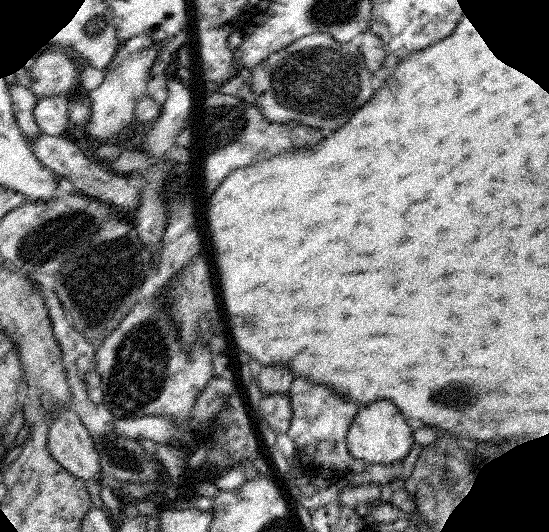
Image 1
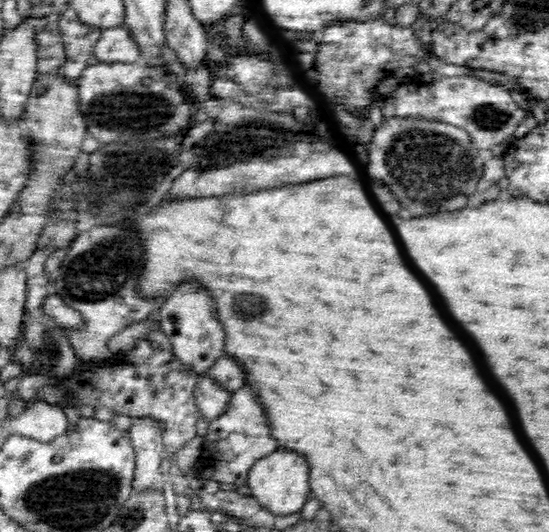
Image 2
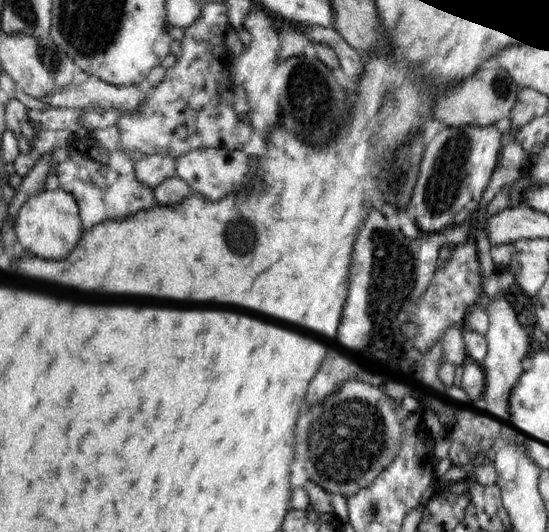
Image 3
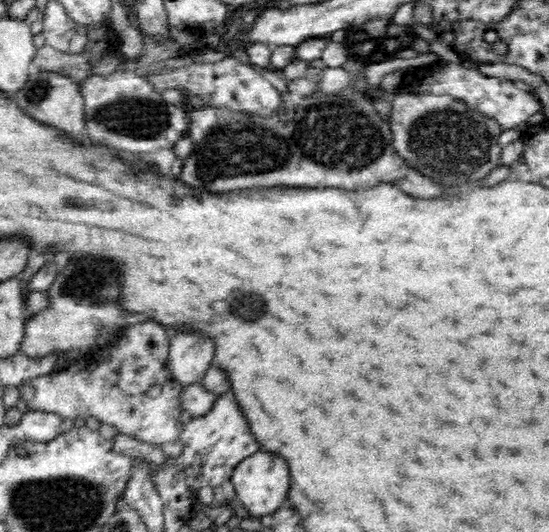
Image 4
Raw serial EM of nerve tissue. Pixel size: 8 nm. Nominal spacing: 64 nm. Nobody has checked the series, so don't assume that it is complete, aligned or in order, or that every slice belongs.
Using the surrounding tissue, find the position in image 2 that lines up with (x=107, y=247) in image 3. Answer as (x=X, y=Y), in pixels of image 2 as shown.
(x=288, y=426)

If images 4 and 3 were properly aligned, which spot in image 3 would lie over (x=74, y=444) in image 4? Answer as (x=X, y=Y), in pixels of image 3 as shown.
(x=152, y=33)

